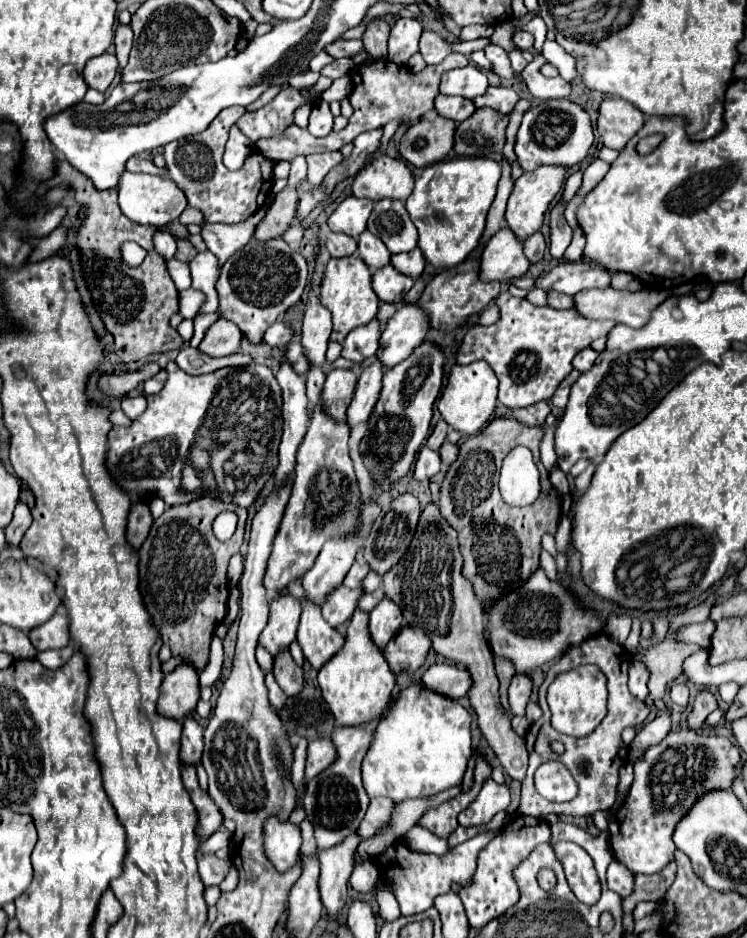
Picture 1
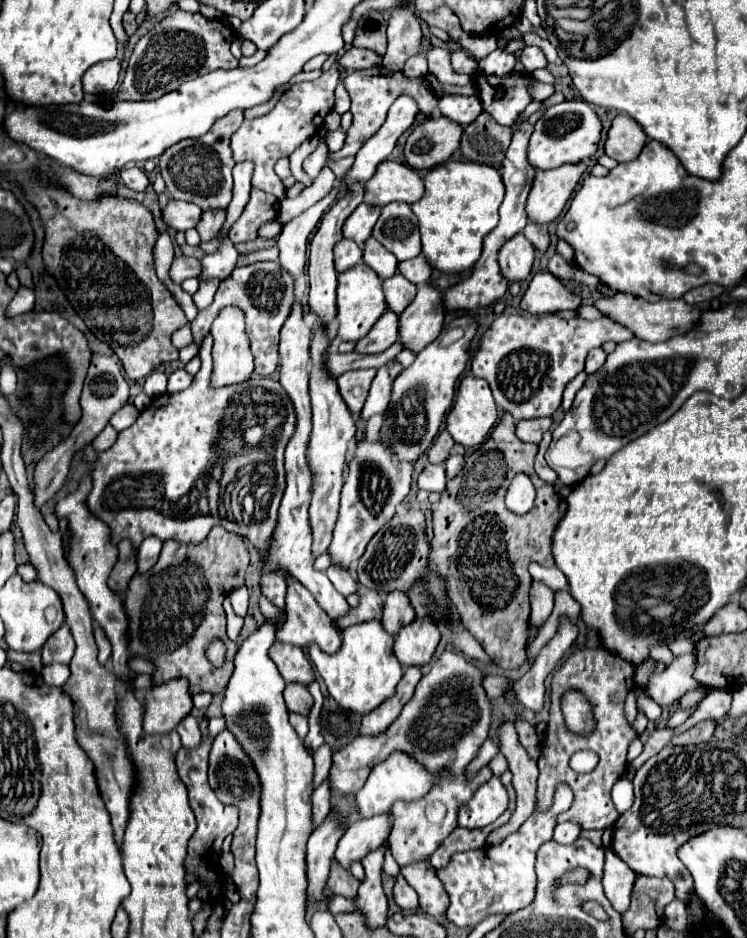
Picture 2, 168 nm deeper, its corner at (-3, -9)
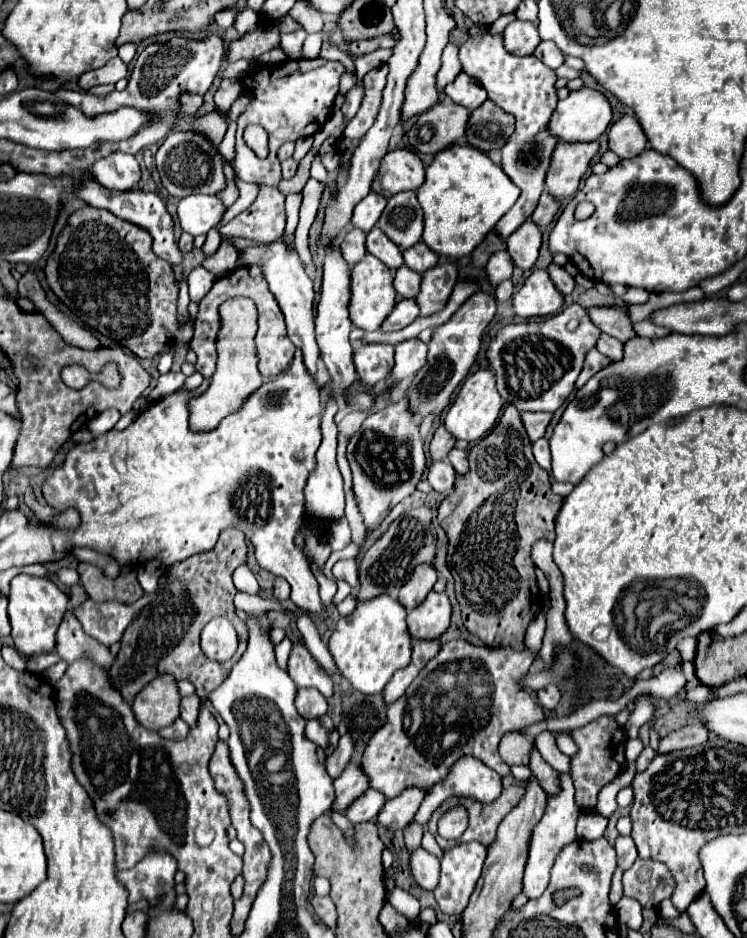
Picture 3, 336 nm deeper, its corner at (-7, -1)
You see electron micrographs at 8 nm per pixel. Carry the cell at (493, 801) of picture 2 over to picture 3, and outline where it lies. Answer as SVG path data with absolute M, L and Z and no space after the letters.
M471 755L457 759L447 777L427 793L415 815L415 821L427 825L431 813L451 795L475 797L483 803L491 803L501 795L501 777Z

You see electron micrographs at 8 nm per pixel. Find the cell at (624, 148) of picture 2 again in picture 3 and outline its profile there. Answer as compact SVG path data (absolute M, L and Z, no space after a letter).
M623 115L609 131L609 149L621 159L633 159L647 147L647 137L637 117Z

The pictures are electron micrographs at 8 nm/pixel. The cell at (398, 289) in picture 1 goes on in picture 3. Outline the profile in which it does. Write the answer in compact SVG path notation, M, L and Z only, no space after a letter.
M399 267L395 273L395 289L399 297L415 297L419 293L421 285L421 275L417 271L411 271L409 267Z

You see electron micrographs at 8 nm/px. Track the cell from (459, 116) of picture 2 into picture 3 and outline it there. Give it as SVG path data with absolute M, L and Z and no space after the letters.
M459 73L457 79L445 87L445 93L455 103L467 107L469 111L477 109L483 101L487 101L487 91L483 91L483 87L475 79L471 79L467 73Z

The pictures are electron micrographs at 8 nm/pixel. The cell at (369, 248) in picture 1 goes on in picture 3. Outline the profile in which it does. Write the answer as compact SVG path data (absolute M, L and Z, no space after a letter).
M373 227L367 233L367 251L371 255L375 255L377 259L381 259L393 271L403 265L403 253L401 253L401 249L379 227Z

